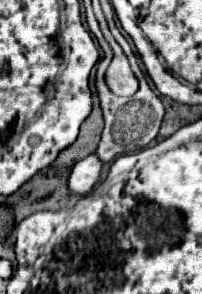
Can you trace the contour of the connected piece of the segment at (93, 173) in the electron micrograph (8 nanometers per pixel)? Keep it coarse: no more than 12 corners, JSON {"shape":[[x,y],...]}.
{"shape":[[98,155],[78,161],[68,187],[88,193],[100,179]]}

